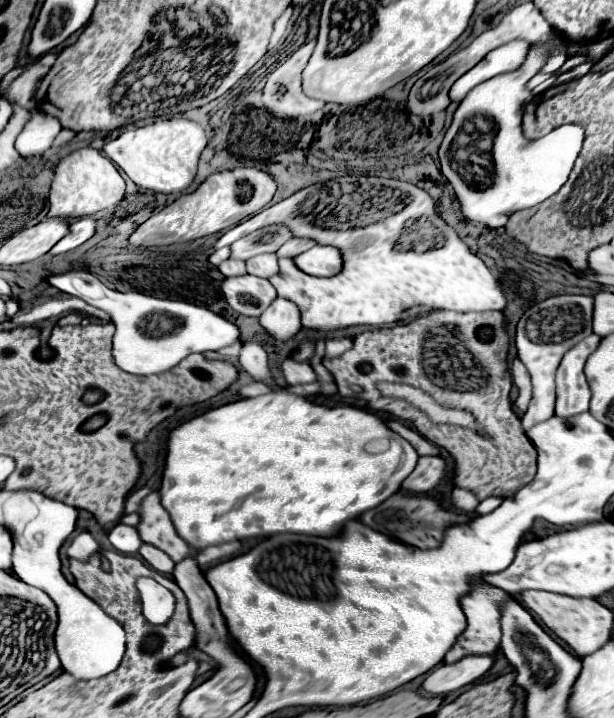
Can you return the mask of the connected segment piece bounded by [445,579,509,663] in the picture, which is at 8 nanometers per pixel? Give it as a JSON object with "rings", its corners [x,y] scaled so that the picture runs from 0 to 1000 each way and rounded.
{"rings":[[[774,806],[764,809],[764,826],[757,826],[751,831],[751,837],[748,837],[751,845],[754,845],[754,854],[761,859],[761,873],[757,873],[754,884],[748,884],[748,890],[741,893],[741,901],[735,901],[735,907],[728,907],[725,923],[738,923],[738,921],[751,918],[754,912],[806,909],[813,904],[813,893],[816,893],[816,857],[819,857],[819,843],[822,843],[826,831],[829,831],[829,826],[822,826],[819,820],[780,812]]]}

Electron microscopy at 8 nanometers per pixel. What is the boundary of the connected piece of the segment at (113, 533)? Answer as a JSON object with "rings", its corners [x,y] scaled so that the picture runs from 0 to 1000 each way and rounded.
{"rings":[[[197,727],[176,742],[176,751],[191,767],[213,773],[223,773],[233,759],[220,734]]]}

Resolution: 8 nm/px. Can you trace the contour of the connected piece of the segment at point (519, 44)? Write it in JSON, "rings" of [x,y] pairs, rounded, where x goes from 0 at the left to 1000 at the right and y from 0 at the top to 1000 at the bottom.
{"rings":[[[829,57],[809,68],[800,71],[800,77],[793,77],[787,85],[777,88],[777,93],[770,93],[767,99],[761,99],[744,118],[738,118],[735,124],[735,141],[754,141],[757,132],[777,121],[780,116],[803,110],[809,104],[819,104],[826,99],[842,99],[845,93],[852,93],[855,82],[858,82],[858,57]]]}

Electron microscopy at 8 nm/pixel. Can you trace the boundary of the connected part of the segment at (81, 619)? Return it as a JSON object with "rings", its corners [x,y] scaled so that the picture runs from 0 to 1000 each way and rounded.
{"rings":[[[70,820],[93,840],[93,909],[103,935],[122,946],[158,946],[187,935],[204,907],[204,879],[194,865],[178,859],[161,840],[142,831],[132,820]]]}

